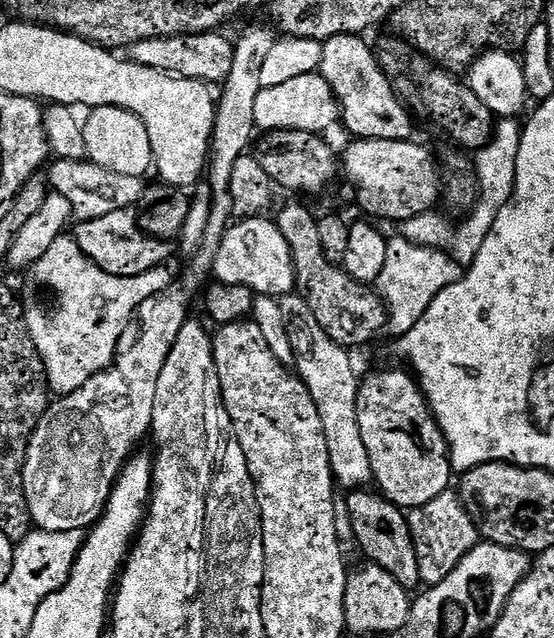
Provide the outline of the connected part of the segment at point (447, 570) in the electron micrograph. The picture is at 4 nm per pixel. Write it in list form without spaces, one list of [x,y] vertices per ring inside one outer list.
[[[449,490],[438,494],[434,502],[426,502],[424,508],[417,508],[407,513],[410,534],[416,542],[416,553],[418,554],[418,574],[425,585],[431,586],[442,582],[454,569],[460,565],[460,560],[474,550],[476,544],[481,543],[482,537],[476,527],[472,516],[466,510],[466,506],[460,501],[455,491]]]

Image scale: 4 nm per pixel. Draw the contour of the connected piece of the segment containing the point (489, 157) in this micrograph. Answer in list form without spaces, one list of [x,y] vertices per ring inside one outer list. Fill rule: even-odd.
[[[512,118],[501,119],[492,133],[490,143],[475,153],[480,197],[472,213],[455,224],[447,215],[439,211],[423,212],[421,216],[403,221],[402,234],[405,238],[418,246],[437,248],[440,252],[447,252],[461,266],[470,265],[474,262],[474,258],[478,258],[478,250],[482,250],[482,242],[486,234],[490,234],[494,226],[494,218],[498,218],[502,206],[506,206],[506,202],[512,199],[522,131],[521,125],[519,123],[516,125],[516,123],[517,121]]]

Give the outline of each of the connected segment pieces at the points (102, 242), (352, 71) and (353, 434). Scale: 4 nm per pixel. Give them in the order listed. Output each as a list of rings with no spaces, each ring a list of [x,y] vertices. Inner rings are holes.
[[[132,208],[115,210],[112,214],[105,214],[92,221],[82,221],[77,223],[75,228],[74,235],[82,254],[86,254],[86,258],[106,270],[106,274],[137,276],[149,272],[151,268],[167,265],[172,256],[173,245],[167,240],[146,235],[140,229],[136,212]]]
[[[360,34],[351,36],[335,36],[323,41],[322,62],[318,69],[320,75],[326,78],[332,95],[340,105],[339,119],[344,120],[348,127],[349,137],[362,140],[385,140],[386,142],[402,142],[412,140],[417,121],[414,119],[409,107],[400,99],[394,87],[394,81],[390,79],[384,67],[380,65],[379,55],[370,45],[364,41],[365,37]]]
[[[289,294],[279,297],[280,305],[282,306],[282,314],[290,322],[288,325],[288,333],[290,334],[290,346],[294,346],[294,354],[296,355],[296,362],[294,371],[300,377],[300,381],[310,390],[310,398],[314,398],[314,406],[318,406],[318,414],[322,417],[322,430],[326,430],[326,450],[330,450],[330,466],[332,467],[333,477],[341,489],[355,490],[371,485],[373,483],[372,471],[370,470],[370,454],[366,454],[366,446],[362,442],[362,430],[358,430],[358,390],[360,389],[360,380],[356,376],[356,368],[352,365],[349,349],[344,348],[338,342],[334,342],[330,338],[330,334],[326,334],[326,330],[322,330],[322,326],[318,326],[318,321],[314,319],[314,314],[310,314],[310,306],[306,306],[299,294]]]

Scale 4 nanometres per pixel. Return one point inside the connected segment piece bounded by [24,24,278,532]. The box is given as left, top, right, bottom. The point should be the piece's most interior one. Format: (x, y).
(82, 442)

